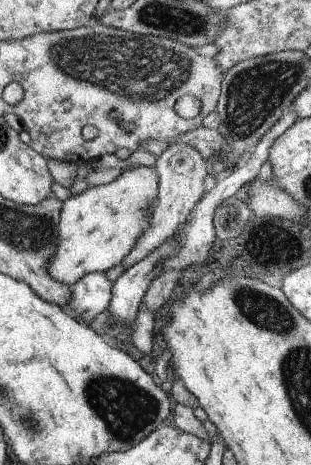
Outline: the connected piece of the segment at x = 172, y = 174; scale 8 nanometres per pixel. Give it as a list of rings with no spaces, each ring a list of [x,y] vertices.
[[[175,142],[175,144],[167,146],[155,158],[154,168],[159,184],[157,200],[153,206],[149,228],[145,228],[145,232],[139,236],[139,240],[133,244],[133,248],[129,250],[129,254],[121,262],[121,266],[125,266],[126,269],[139,262],[141,258],[145,258],[153,248],[157,248],[167,241],[174,230],[188,219],[192,208],[197,204],[207,187],[205,160],[191,144]]]

